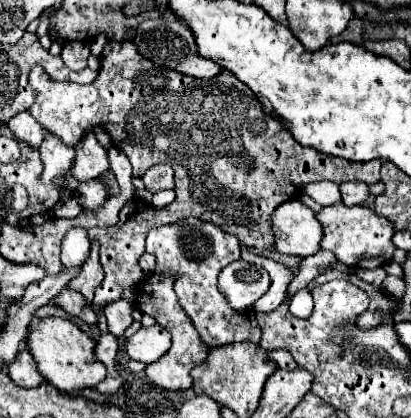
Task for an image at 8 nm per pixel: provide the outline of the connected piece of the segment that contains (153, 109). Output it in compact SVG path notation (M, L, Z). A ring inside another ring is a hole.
M110 40L104 46L98 78L88 86L54 82L40 66L30 70L28 80L36 92L36 100L28 112L46 132L58 136L66 146L76 146L84 130L102 126L110 134L114 148L130 158L136 178L158 162L172 164L176 170L176 200L168 210L158 210L146 202L132 200L120 211L120 222L116 226L88 230L88 236L100 242L100 264L106 272L92 302L96 314L104 304L120 300L122 290L134 286L142 278L144 272L138 260L146 252L144 240L152 228L174 224L192 214L194 218L212 222L224 232L234 234L240 244L248 248L274 250L270 226L272 210L276 210L280 202L296 198L302 180L336 180L336 168L344 168L344 182L362 180L374 184L381 179L380 159L362 164L348 162L298 144L290 130L278 118L268 116L256 94L232 72L222 70L216 78L196 80L180 72L158 68L154 62L140 56L136 46L128 40ZM168 110L224 110L224 118L172 118ZM220 140L224 144L214 148L216 144L212 142Z

